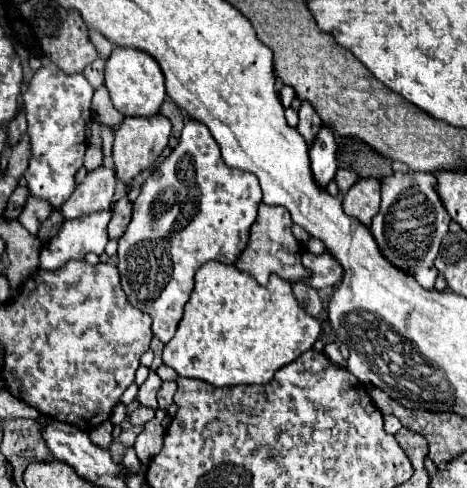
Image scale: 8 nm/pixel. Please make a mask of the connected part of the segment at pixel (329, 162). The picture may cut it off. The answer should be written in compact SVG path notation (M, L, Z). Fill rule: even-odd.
M322 128L310 150L312 150L312 154L310 154L312 168L310 170L312 170L314 182L320 184L322 188L326 188L338 168L336 166L336 140L334 140L332 130Z

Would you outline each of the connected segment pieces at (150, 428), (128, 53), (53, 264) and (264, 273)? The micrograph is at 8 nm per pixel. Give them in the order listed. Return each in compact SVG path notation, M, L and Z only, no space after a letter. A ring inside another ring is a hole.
M156 410L154 418L148 420L144 424L144 430L138 434L134 448L136 454L140 458L140 462L148 464L152 460L152 456L156 456L162 450L162 438L164 438L164 428L162 428L162 420L166 416L166 410Z
M116 46L106 58L104 66L104 84L110 92L110 100L118 112L124 116L154 116L164 102L166 88L164 76L158 62L144 50L138 48L120 48Z
M110 210L95 212L80 218L66 220L56 238L42 246L40 270L58 270L68 260L84 260L84 254L102 254L108 242L107 226L112 217Z
M260 204L260 208L258 208L258 218L256 218L256 222L252 224L252 230L250 230L250 242L248 242L246 250L242 252L242 256L238 258L236 268L242 270L242 272L252 274L262 286L268 284L270 274L276 274L276 276L280 276L280 278L284 278L284 280L288 280L288 282L300 282L300 280L308 278L310 272L302 266L302 262L296 262L294 266L284 266L284 264L278 260L278 256L276 256L280 248L286 248L286 250L290 250L296 258L300 258L300 252L302 252L300 248L302 248L302 244L292 236L290 226L292 226L292 218L290 218L288 210L284 210L284 208L280 208L280 206L272 208L272 206Z

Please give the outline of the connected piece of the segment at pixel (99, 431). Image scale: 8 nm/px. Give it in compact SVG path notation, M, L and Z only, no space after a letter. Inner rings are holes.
M104 422L89 431L89 437L92 443L102 448L110 448L112 444L112 422Z

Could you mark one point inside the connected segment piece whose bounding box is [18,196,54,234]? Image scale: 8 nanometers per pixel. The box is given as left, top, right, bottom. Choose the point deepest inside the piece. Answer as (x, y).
(35, 210)

